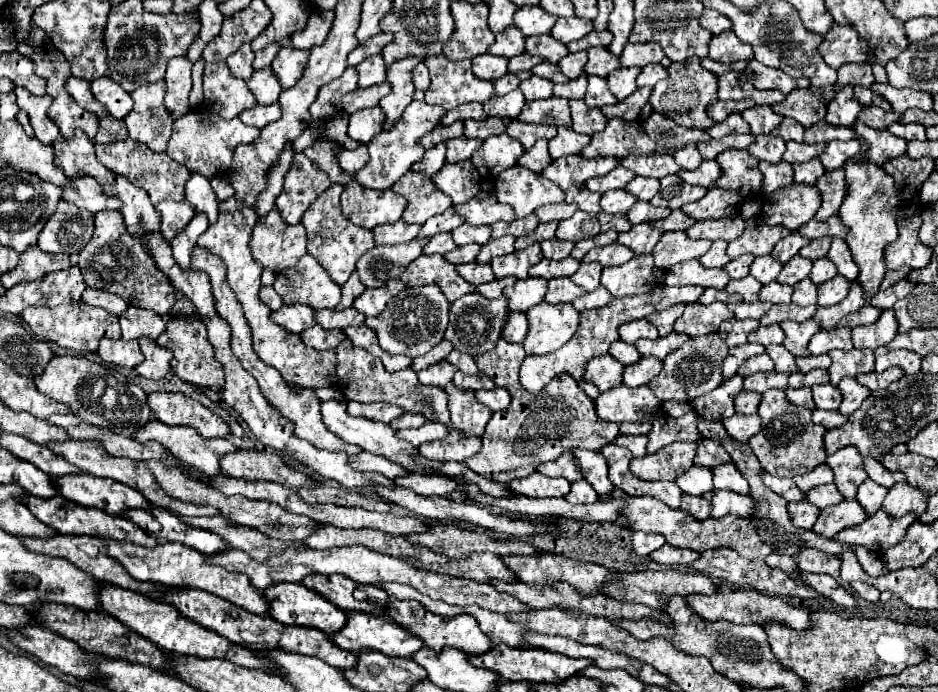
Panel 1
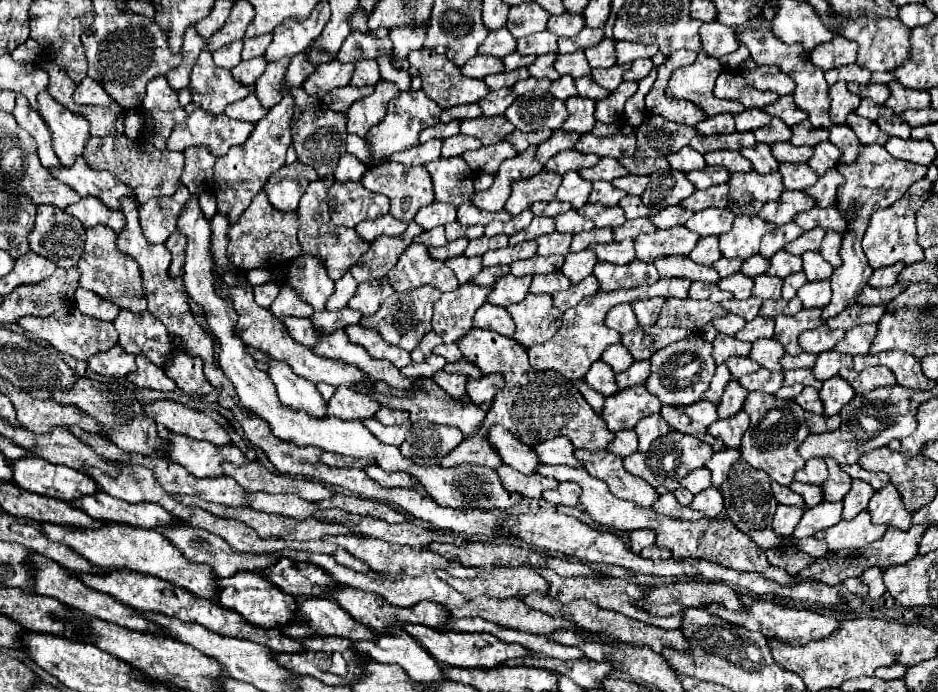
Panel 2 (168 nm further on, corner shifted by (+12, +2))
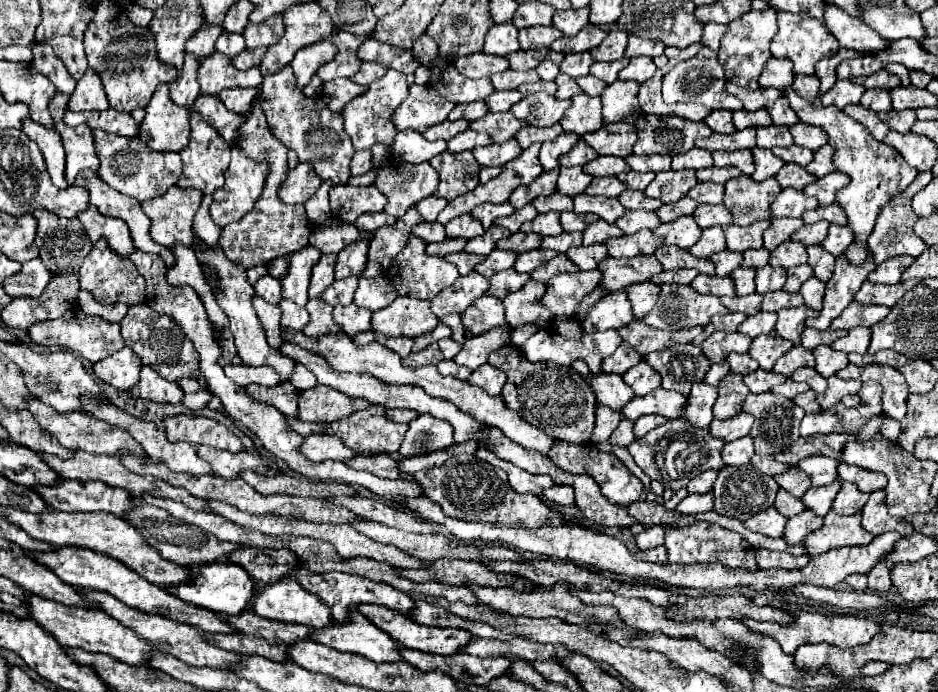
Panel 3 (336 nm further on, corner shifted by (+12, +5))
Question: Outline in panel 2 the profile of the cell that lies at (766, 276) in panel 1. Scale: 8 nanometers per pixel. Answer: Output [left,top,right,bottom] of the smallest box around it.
[740,255,770,277]

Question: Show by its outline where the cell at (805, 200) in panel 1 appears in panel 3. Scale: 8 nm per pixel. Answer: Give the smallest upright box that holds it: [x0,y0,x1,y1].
[770,188,819,218]

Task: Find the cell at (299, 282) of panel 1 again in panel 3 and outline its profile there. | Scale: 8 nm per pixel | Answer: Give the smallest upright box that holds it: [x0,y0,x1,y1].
[310,254,336,298]

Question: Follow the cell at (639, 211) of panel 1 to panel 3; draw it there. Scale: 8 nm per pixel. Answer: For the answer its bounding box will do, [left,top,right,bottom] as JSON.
[618,190,662,212]

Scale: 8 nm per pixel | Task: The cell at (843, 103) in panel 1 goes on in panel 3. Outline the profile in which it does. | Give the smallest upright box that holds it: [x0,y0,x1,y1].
[820,80,866,110]

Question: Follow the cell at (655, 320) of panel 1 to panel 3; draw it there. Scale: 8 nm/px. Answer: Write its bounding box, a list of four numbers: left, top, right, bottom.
[626,282,660,320]

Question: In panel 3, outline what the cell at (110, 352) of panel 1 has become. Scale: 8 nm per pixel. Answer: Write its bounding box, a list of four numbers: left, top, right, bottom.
[94,346,140,390]

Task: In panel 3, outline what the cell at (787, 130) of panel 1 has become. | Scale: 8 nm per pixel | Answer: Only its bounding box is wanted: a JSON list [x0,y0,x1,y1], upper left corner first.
[758,126,794,148]

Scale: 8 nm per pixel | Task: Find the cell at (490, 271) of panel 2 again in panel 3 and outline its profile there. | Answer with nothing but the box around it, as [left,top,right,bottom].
[476,250,516,278]

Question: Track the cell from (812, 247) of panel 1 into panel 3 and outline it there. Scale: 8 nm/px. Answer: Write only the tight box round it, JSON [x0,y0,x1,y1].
[790,222,828,246]

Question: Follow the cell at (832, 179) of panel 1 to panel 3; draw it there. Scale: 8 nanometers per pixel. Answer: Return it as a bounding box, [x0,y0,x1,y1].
[804,172,848,206]

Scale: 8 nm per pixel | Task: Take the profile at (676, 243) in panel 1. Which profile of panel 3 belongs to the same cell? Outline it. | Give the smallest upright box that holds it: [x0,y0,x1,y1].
[654,216,702,248]

